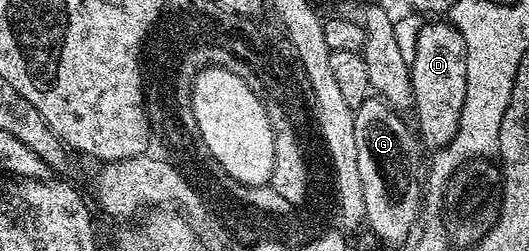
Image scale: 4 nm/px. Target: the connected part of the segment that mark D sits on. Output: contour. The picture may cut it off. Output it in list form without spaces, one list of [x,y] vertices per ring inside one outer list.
[[[451,20],[429,21],[432,21],[429,25],[420,26],[417,47],[410,62],[412,109],[416,113],[414,125],[423,148],[439,151],[454,139],[462,115],[462,103],[466,101],[466,43]]]

